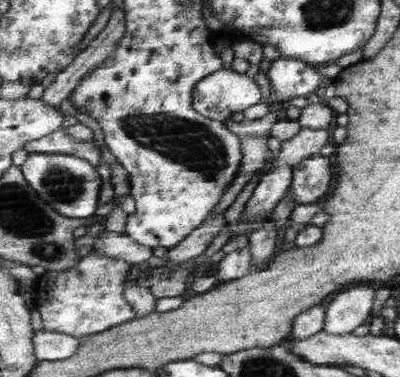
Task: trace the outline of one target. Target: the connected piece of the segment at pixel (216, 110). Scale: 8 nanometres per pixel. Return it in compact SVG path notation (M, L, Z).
M224 68L197 83L192 94L193 107L201 112L201 115L220 122L227 121L237 111L245 111L248 107L256 106L266 100L262 86L256 82L256 78Z

